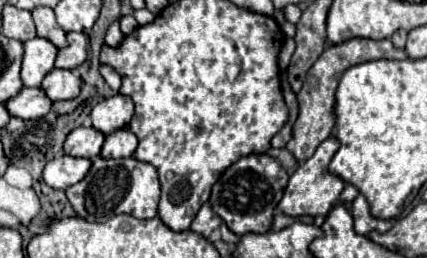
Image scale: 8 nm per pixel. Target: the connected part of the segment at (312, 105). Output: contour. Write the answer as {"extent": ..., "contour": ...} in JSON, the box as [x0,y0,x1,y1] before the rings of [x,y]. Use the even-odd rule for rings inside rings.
{"extent":[287,38,405,160],"contour":[[[351,38],[345,40],[341,44],[331,44],[323,50],[323,54],[319,56],[319,60],[311,66],[311,70],[305,76],[303,88],[297,92],[297,100],[299,100],[299,118],[293,124],[293,138],[287,144],[287,150],[299,160],[307,160],[313,156],[313,152],[317,150],[317,146],[327,140],[333,134],[333,128],[337,124],[337,116],[335,116],[335,92],[339,86],[339,80],[343,76],[343,72],[355,64],[361,62],[369,62],[369,60],[379,60],[379,58],[397,58],[401,60],[405,54],[403,50],[393,48],[391,40],[371,40],[371,38]]]}

